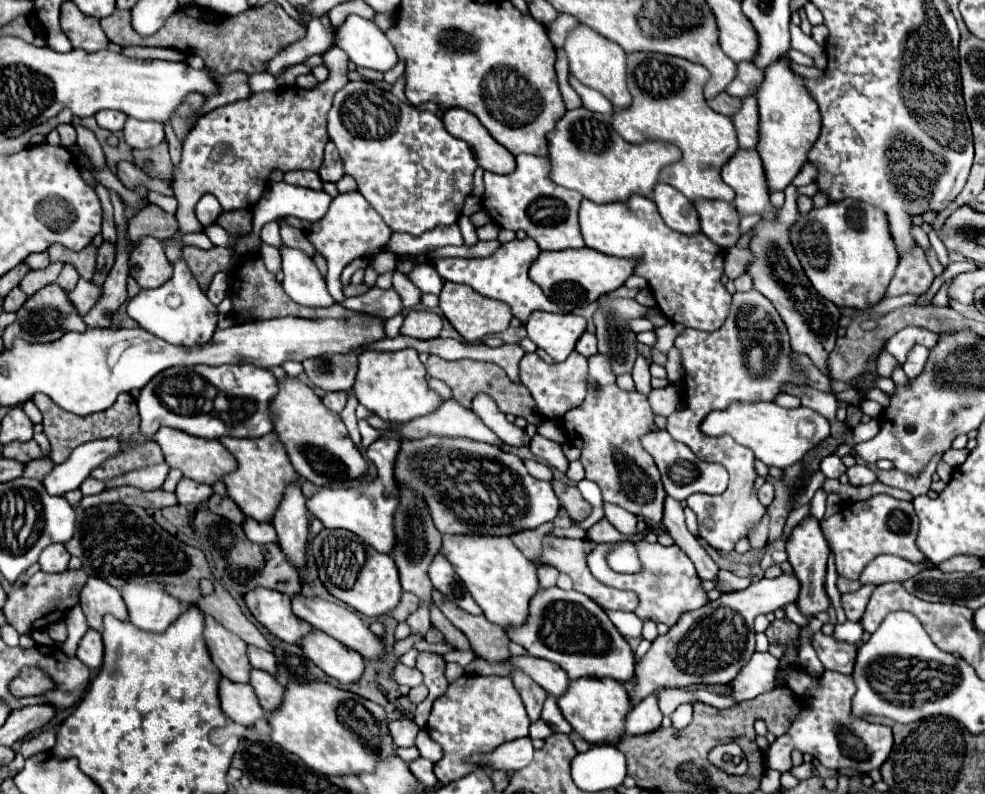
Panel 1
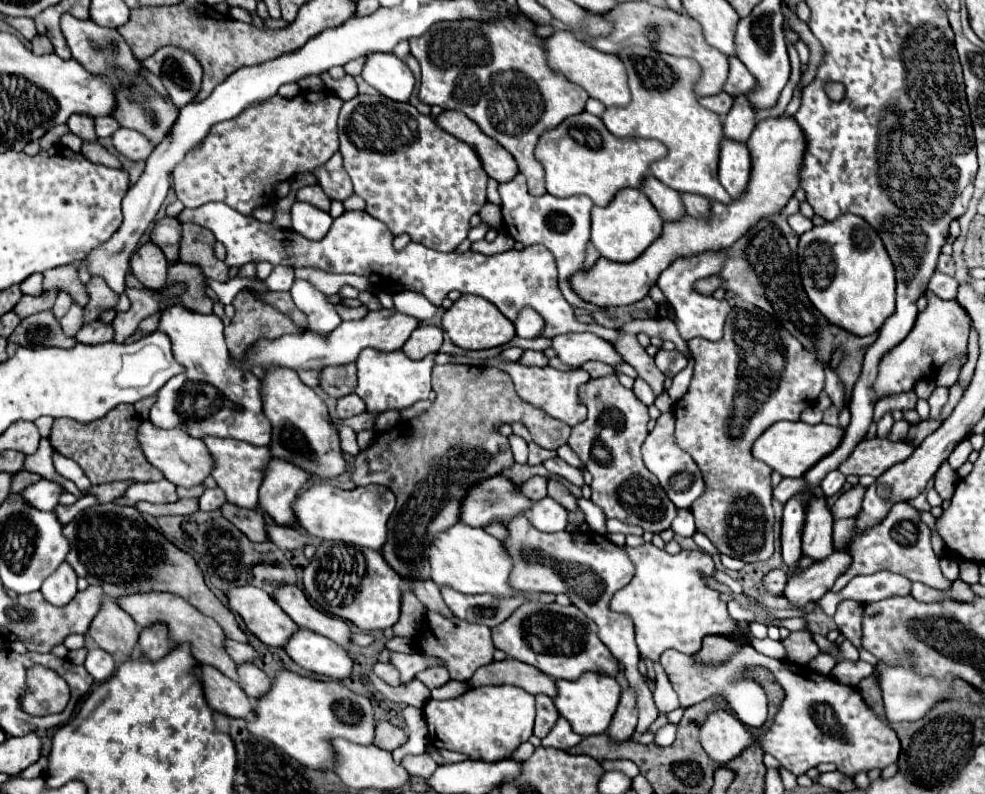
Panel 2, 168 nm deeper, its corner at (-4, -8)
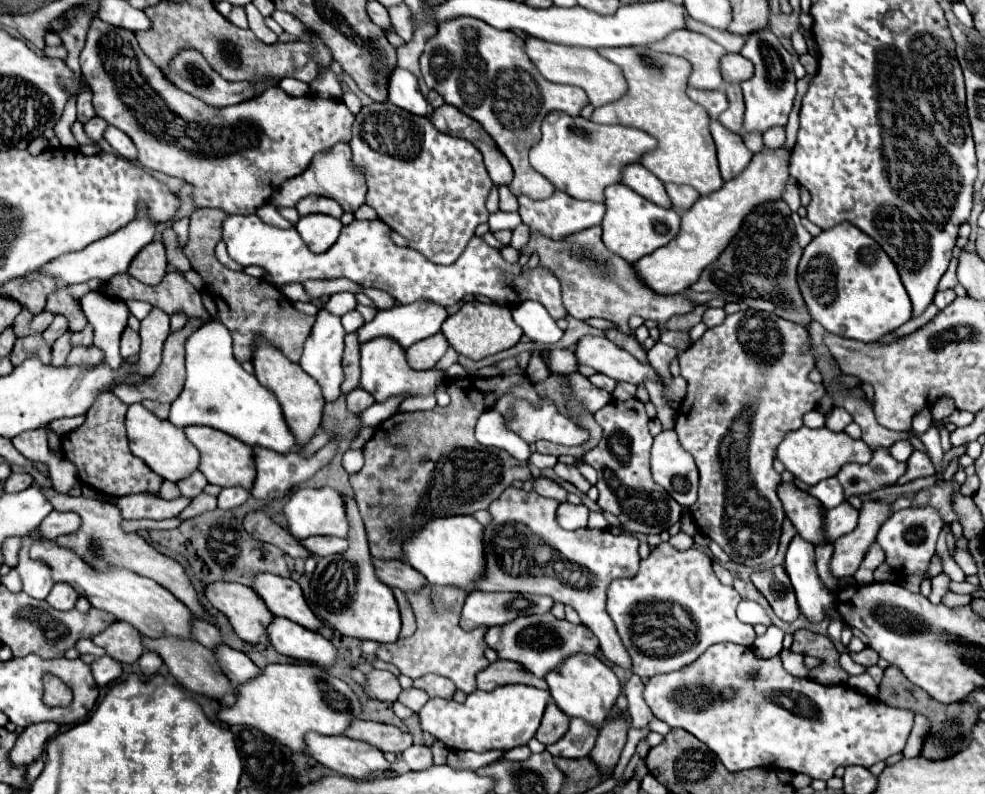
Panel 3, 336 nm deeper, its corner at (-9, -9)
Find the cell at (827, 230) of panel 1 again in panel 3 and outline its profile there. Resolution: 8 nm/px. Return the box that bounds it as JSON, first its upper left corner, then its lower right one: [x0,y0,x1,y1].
[798,223,912,343]

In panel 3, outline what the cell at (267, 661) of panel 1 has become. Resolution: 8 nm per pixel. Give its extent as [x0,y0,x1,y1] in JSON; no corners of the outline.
[192,619,222,649]

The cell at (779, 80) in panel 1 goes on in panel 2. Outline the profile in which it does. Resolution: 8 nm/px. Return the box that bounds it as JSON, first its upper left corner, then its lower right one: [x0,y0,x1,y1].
[571,116,803,308]

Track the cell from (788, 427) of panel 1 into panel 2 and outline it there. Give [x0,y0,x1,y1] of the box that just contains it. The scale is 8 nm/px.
[751,422,843,478]

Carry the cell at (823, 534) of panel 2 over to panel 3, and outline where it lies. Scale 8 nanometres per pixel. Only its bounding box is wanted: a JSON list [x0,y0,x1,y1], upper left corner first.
[776,481,826,545]

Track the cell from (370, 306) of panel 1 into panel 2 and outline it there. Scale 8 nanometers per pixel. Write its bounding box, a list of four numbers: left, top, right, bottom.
[337,304,367,320]

